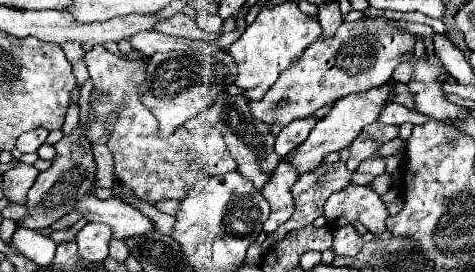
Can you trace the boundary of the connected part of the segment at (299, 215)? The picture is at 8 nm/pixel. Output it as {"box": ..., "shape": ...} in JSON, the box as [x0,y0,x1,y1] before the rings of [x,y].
{"box":[263,161,353,249],"shape":[[[337,161],[337,163],[331,163],[331,165],[321,163],[319,169],[301,175],[301,177],[297,179],[297,183],[291,187],[291,195],[293,195],[293,201],[295,201],[295,213],[293,213],[291,219],[289,219],[287,223],[283,223],[271,237],[265,239],[263,249],[273,247],[273,245],[275,245],[277,241],[281,241],[283,235],[287,235],[289,231],[293,231],[293,229],[303,229],[305,225],[313,223],[317,217],[321,217],[321,215],[323,215],[323,205],[325,205],[325,201],[329,199],[329,195],[331,195],[331,193],[337,193],[337,191],[343,189],[343,187],[347,187],[351,175],[353,175],[353,173],[347,173],[347,167],[343,165],[343,161]]]}

